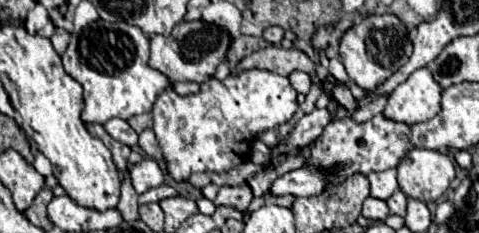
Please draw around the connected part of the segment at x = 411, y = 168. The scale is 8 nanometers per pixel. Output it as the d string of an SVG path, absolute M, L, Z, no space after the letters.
M411 148L397 166L397 180L407 196L431 202L443 196L451 180L455 180L455 164L437 150Z

